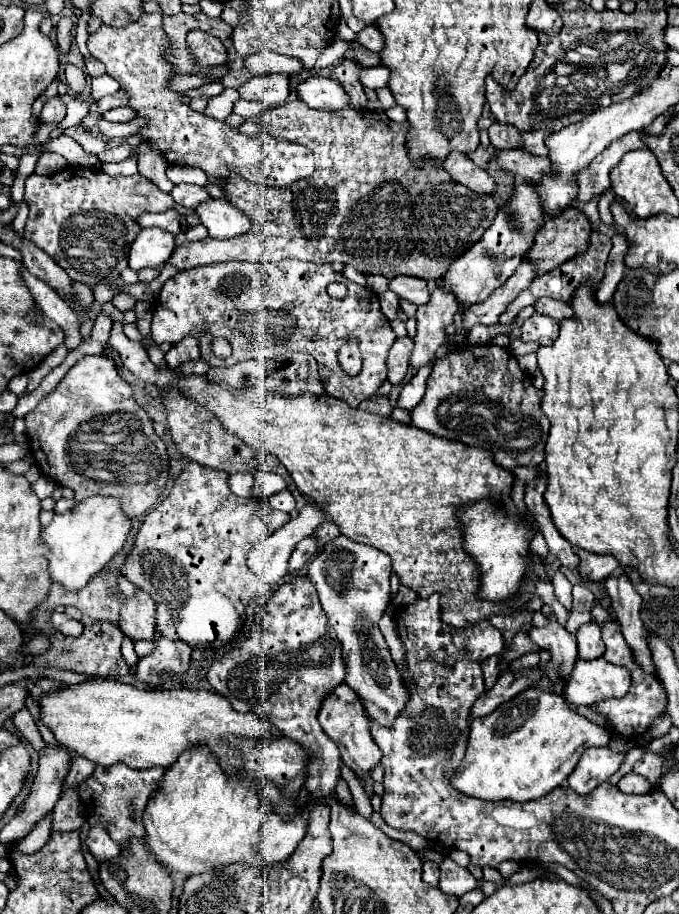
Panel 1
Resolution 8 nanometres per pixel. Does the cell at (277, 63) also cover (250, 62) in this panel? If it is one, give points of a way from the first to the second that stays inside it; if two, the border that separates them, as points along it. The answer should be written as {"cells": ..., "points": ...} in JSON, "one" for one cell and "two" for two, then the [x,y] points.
{"cells":"one","points":[[263,61]]}

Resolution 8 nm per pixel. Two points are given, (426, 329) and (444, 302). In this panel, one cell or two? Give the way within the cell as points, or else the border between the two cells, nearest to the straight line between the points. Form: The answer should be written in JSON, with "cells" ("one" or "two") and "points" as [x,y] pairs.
{"cells":"one","points":[[435,317]]}

